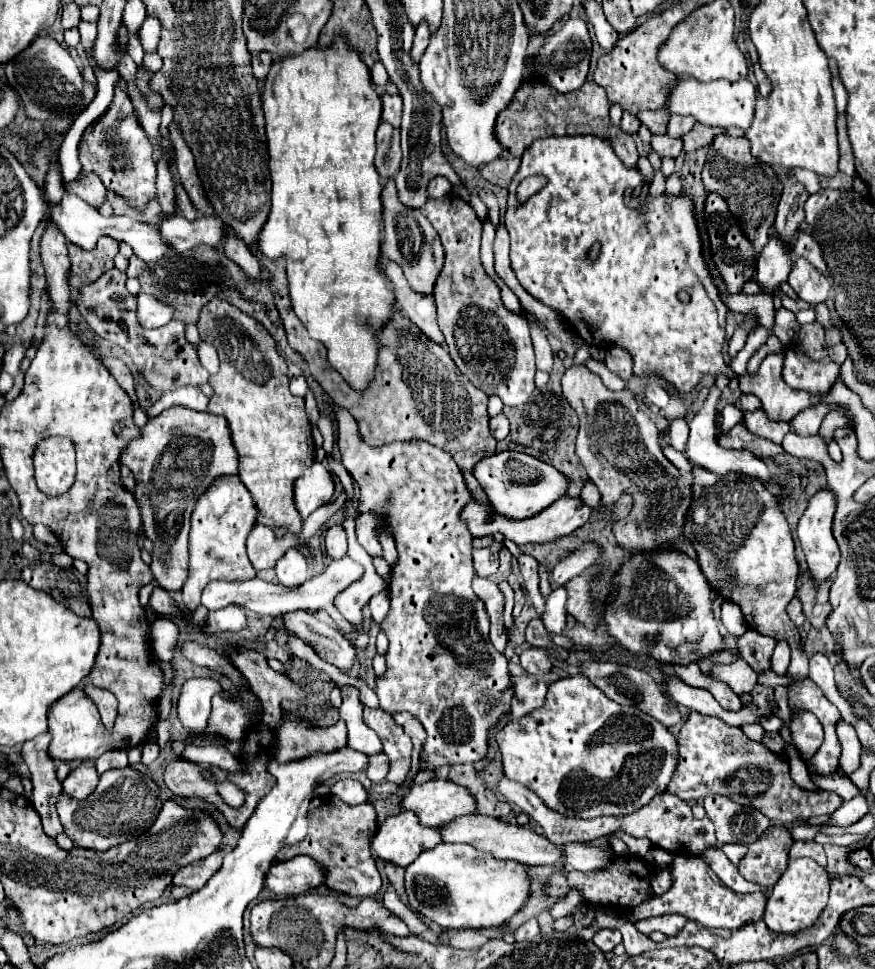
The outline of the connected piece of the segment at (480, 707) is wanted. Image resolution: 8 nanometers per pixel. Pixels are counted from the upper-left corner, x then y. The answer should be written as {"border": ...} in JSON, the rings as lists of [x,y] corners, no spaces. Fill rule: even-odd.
{"border":[[[324,396],[324,404],[328,404],[336,416],[342,464],[360,486],[360,512],[366,512],[366,508],[388,510],[398,548],[398,564],[392,570],[388,586],[392,604],[382,622],[390,646],[386,652],[386,672],[378,678],[376,686],[380,706],[390,714],[406,710],[422,722],[426,742],[420,754],[420,770],[436,772],[442,766],[478,762],[486,756],[486,734],[490,726],[494,726],[502,718],[502,712],[506,712],[506,700],[510,700],[510,676],[508,660],[488,640],[490,616],[486,606],[470,586],[474,576],[472,536],[466,524],[458,520],[458,512],[466,500],[472,500],[472,496],[466,492],[456,462],[444,450],[430,446],[426,440],[392,442],[372,448],[360,440],[356,420],[346,408],[334,404],[330,396]],[[490,702],[496,704],[492,712]]]}

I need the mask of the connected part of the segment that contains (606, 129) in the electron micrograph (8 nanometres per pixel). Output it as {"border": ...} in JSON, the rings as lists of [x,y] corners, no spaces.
{"border":[[[524,78],[512,98],[512,102],[498,114],[494,136],[502,146],[502,154],[486,164],[486,180],[496,186],[508,186],[512,176],[518,172],[522,152],[538,138],[546,136],[576,136],[576,134],[598,134],[614,142],[614,148],[620,160],[628,166],[636,166],[638,152],[632,140],[632,134],[622,132],[620,126],[614,126],[608,118],[608,98],[602,86],[586,84],[574,92],[558,92],[544,78]]]}

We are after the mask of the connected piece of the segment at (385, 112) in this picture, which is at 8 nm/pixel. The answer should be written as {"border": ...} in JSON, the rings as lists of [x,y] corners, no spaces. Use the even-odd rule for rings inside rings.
{"border":[[[384,94],[382,96],[382,120],[392,124],[392,126],[400,126],[400,114],[402,114],[402,100],[398,94],[390,96],[390,94]]]}

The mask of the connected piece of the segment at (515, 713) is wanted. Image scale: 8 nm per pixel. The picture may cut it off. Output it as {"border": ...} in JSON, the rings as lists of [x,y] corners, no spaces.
{"border":[[[522,674],[522,676],[512,678],[514,698],[512,698],[512,708],[508,710],[504,720],[512,722],[512,720],[518,720],[518,718],[530,714],[532,710],[540,708],[546,700],[546,688],[548,688],[548,684],[532,674]]]}

